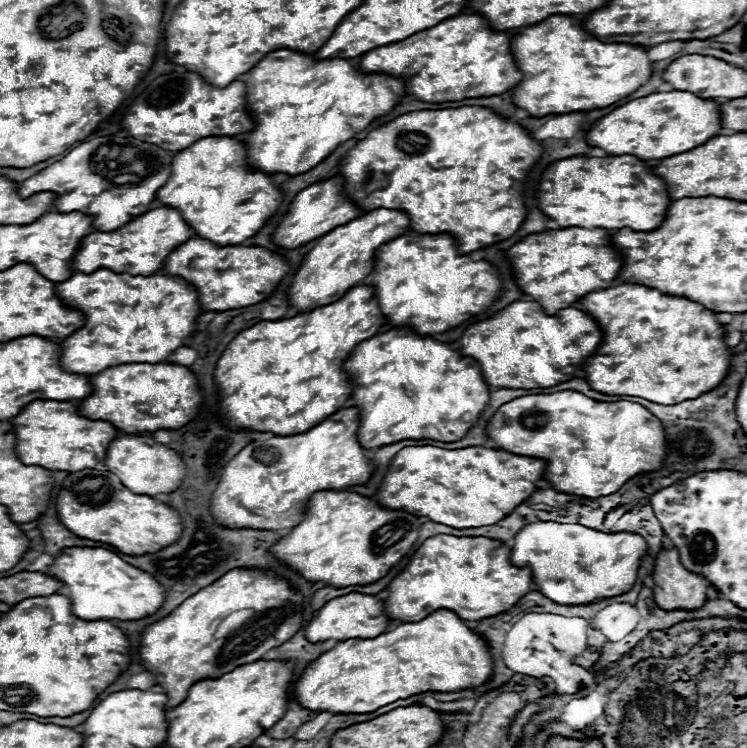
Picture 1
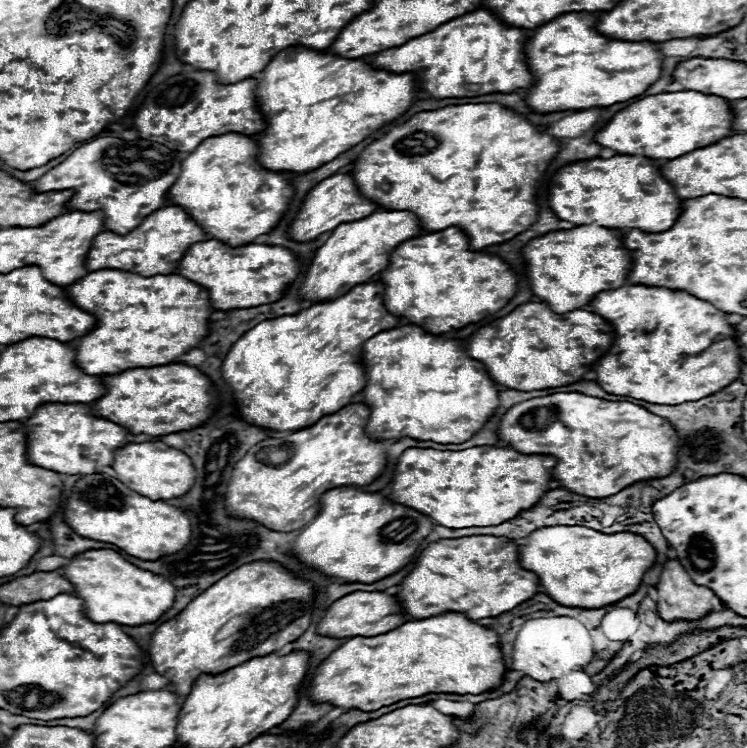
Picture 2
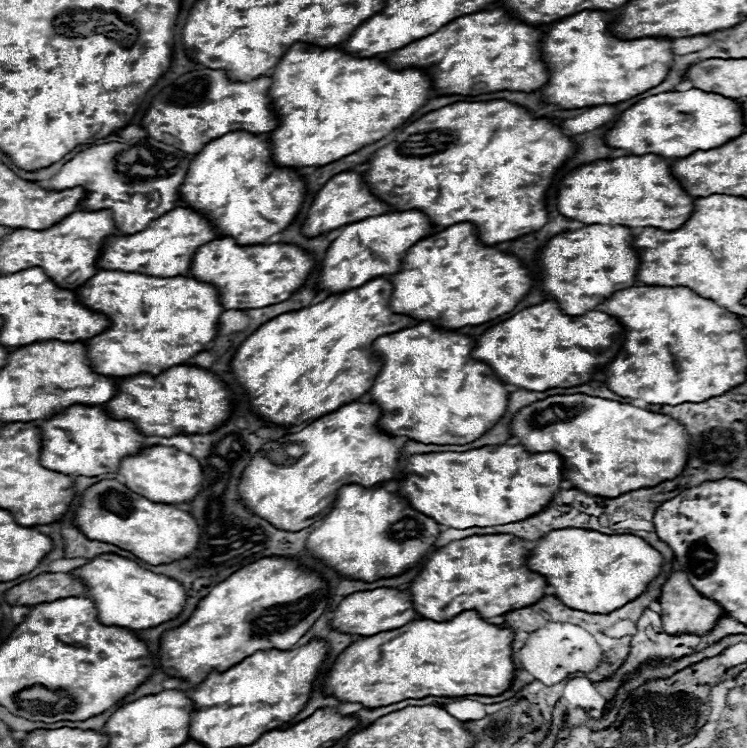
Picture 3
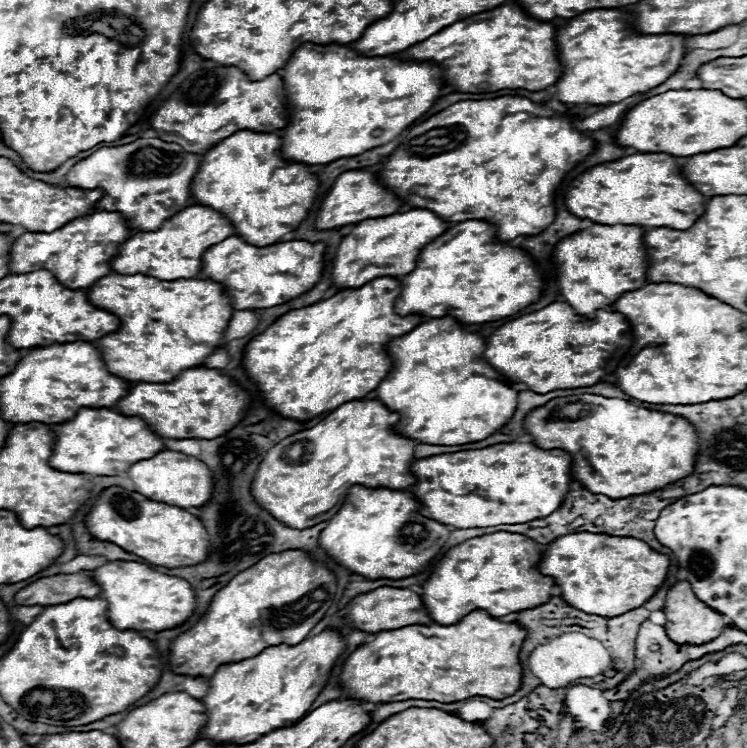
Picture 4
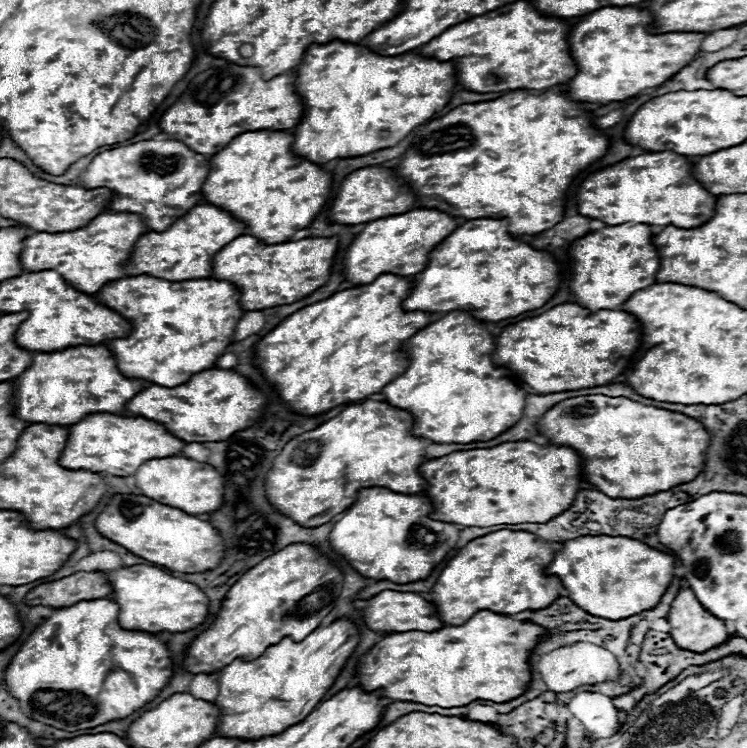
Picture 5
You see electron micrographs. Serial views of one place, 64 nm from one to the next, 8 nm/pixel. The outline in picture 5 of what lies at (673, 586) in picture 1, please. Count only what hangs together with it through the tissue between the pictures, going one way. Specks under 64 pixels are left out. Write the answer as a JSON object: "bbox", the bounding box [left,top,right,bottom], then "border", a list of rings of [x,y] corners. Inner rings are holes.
{"bbox":[668,588,730,654],"border":[[[682,588],[672,602],[668,622],[672,626],[672,640],[682,650],[694,650],[702,654],[714,646],[720,646],[730,636],[730,628],[714,618],[694,596],[690,588]]]}

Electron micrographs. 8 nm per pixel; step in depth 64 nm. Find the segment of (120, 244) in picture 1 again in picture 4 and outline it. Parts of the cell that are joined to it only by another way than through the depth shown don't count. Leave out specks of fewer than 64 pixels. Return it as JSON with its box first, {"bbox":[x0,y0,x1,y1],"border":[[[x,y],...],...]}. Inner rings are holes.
{"bbox":[112,206,234,280],"border":[[[190,206],[166,220],[160,230],[136,232],[126,244],[122,244],[118,258],[112,262],[112,268],[118,274],[144,274],[160,280],[196,278],[202,272],[204,252],[230,236],[234,236],[234,230],[226,226],[226,218],[222,218],[222,214],[206,210],[206,206]]]}

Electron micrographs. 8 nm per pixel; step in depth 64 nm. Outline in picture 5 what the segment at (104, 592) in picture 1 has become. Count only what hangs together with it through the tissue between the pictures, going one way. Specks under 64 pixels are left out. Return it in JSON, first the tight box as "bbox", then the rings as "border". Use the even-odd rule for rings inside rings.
{"bbox":[108,564,210,632],"border":[[[138,564],[122,570],[110,570],[108,574],[114,582],[114,594],[110,598],[120,604],[122,628],[144,632],[190,632],[202,628],[210,616],[210,600],[202,594],[202,590],[198,590],[198,586],[170,576],[160,568]]]}

